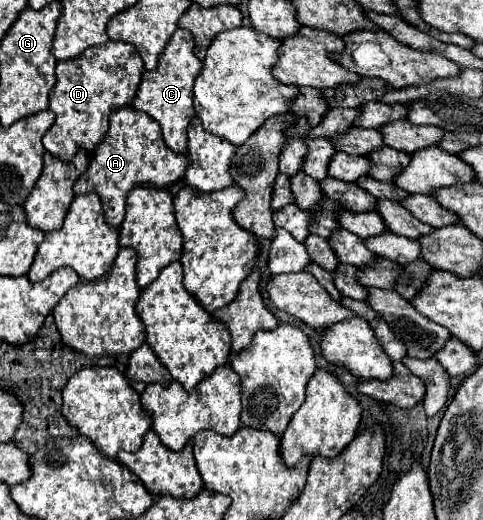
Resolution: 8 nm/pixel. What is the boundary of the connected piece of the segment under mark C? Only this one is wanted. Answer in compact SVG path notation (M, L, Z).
M177 29L175 35L169 39L163 55L159 55L159 65L155 71L145 71L141 85L137 89L137 95L131 103L133 109L139 109L147 115L151 115L163 131L165 145L175 151L175 153L185 153L187 151L187 127L191 119L195 117L193 111L193 81L201 71L201 61L193 53L193 37Z

